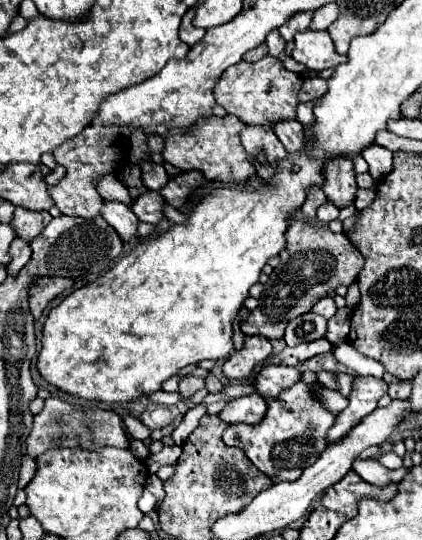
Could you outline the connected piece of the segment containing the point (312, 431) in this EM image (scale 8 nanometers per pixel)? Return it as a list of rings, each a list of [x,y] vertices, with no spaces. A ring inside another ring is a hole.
[[[303,371],[301,379],[293,387],[281,391],[281,395],[269,403],[265,419],[261,419],[261,423],[229,425],[223,433],[223,443],[245,451],[253,465],[273,483],[297,481],[303,469],[313,465],[325,451],[325,435],[335,419],[335,415],[325,405],[321,405],[319,399],[313,397],[319,387],[321,383],[317,379],[317,373]]]

